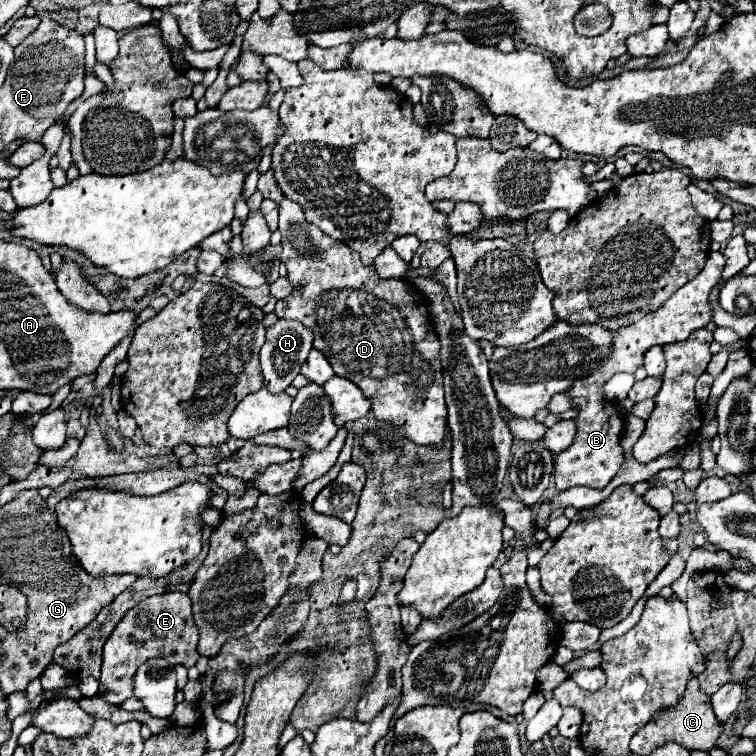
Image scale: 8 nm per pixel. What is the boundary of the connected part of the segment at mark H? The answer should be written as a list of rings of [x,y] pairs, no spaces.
[[[278,319],[272,327],[268,327],[266,343],[260,349],[260,365],[262,365],[262,371],[264,371],[264,379],[266,379],[268,391],[280,393],[286,387],[290,387],[294,377],[300,373],[300,365],[306,361],[306,357],[308,357],[308,353],[312,349],[312,339],[314,339],[312,331],[306,329],[298,321]]]

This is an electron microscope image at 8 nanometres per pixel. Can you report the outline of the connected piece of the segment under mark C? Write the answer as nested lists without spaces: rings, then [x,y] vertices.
[[[692,679],[688,683],[684,701],[680,701],[680,705],[676,709],[666,709],[664,713],[658,713],[656,719],[652,719],[648,725],[644,725],[644,729],[640,729],[640,733],[636,733],[636,737],[632,737],[630,741],[630,751],[636,755],[650,755],[654,749],[674,741],[686,749],[698,749],[698,751],[710,751],[712,747],[716,747],[718,737],[722,735],[722,723],[716,719],[712,705],[710,705],[710,697],[700,689],[700,683],[696,679]]]

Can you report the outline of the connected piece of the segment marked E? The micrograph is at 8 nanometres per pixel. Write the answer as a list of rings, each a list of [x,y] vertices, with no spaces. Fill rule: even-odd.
[[[164,593],[140,601],[122,617],[104,645],[104,663],[98,691],[100,697],[104,697],[104,701],[112,705],[122,705],[126,699],[130,699],[132,677],[136,669],[152,657],[164,657],[168,663],[184,665],[186,669],[194,667],[200,657],[196,653],[196,645],[198,629],[194,625],[192,607],[186,593]]]

